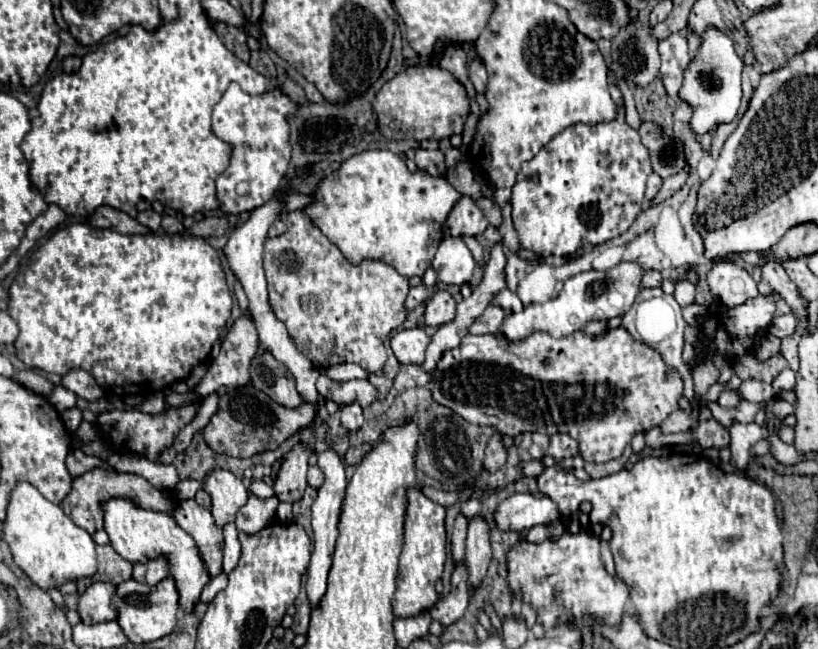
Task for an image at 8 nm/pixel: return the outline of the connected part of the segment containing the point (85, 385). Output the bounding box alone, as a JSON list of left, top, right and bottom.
[63,369,103,401]

